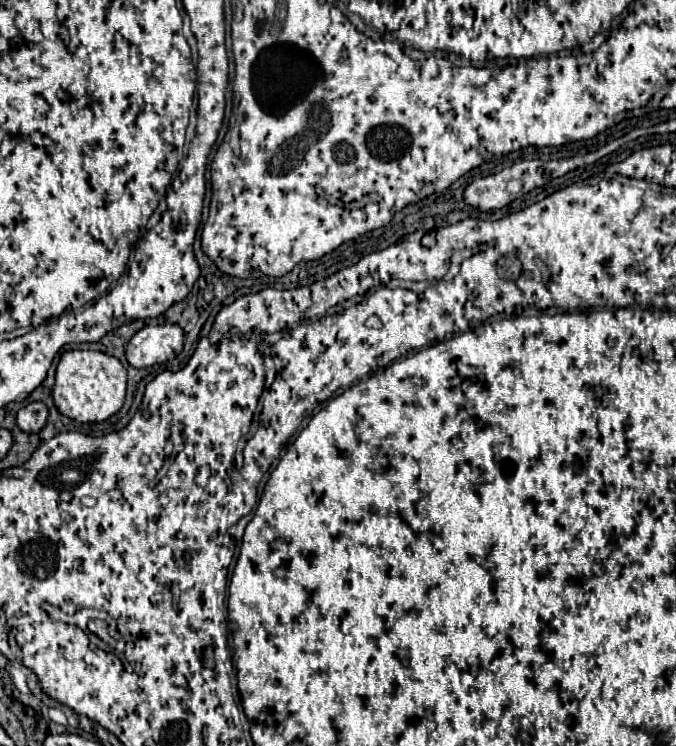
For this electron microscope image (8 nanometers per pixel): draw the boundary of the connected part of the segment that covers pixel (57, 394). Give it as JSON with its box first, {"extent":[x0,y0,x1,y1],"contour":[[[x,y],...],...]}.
{"extent":[52,350,126,422],"contour":[[[66,350],[60,356],[56,370],[56,384],[52,390],[58,412],[76,422],[104,422],[114,416],[126,396],[126,368],[110,354],[94,350]]]}

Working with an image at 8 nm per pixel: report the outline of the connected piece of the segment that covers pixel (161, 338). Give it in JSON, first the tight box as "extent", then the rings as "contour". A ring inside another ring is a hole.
{"extent":[126,324,184,368],"contour":[[[178,324],[144,326],[128,342],[126,358],[134,368],[148,368],[174,360],[182,352],[184,330]]]}

